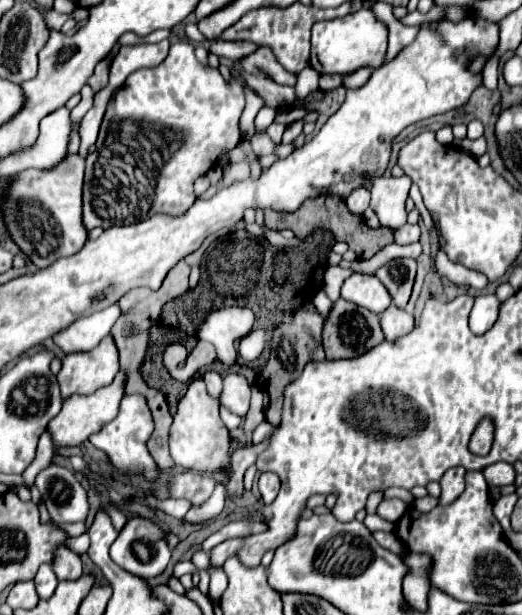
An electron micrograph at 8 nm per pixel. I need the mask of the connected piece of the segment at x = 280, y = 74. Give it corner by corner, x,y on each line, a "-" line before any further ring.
261,46
255,54
247,56
241,60
243,68
247,72
253,72
253,70
265,70
273,80
277,80
279,84
289,84
289,86
295,86
297,82
297,76
287,72
277,60
275,60
275,54
267,48
267,46

